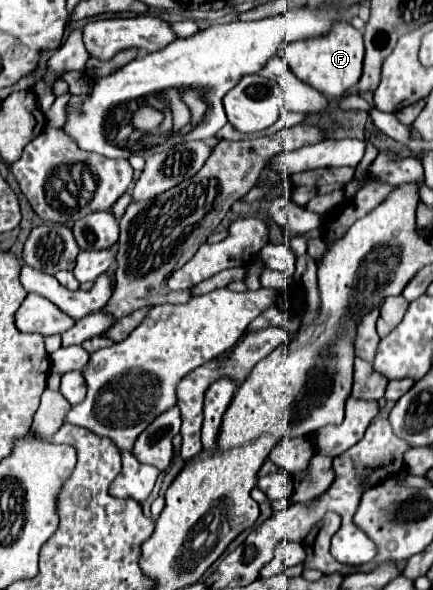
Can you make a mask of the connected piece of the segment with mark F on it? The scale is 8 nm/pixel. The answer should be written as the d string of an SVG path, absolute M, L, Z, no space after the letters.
M337 24L331 34L325 34L325 38L291 42L281 50L281 56L287 60L295 76L327 98L341 98L359 82L363 74L363 54L363 34L351 24Z

